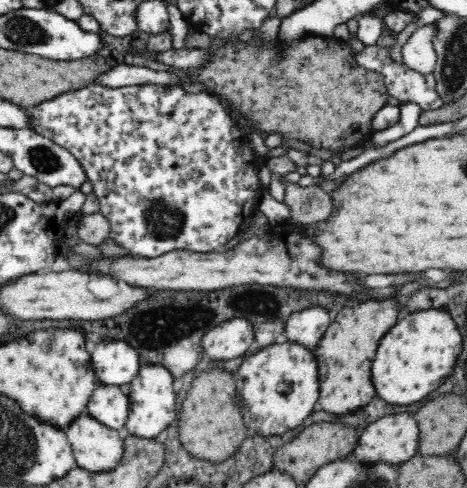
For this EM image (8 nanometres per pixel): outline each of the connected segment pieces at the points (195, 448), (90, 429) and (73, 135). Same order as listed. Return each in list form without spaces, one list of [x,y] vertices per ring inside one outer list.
[[[224,369],[198,374],[180,406],[178,426],[184,448],[196,458],[210,462],[222,462],[232,457],[246,438],[246,424],[240,410],[234,373]]]
[[[87,412],[68,424],[67,439],[77,466],[92,472],[108,472],[122,458],[123,432],[104,426]]]
[[[92,83],[84,88],[60,94],[51,100],[24,109],[24,111],[28,115],[28,123],[31,124],[30,130],[53,140],[58,146],[68,149],[68,152],[72,153],[72,156],[82,165],[86,180],[92,187],[92,193],[98,198],[99,212],[110,223],[109,238],[136,257],[154,258],[170,251],[209,253],[220,250],[239,234],[238,230],[246,225],[260,204],[263,188],[256,171],[259,157],[250,147],[250,138],[241,124],[225,110],[219,97],[207,94],[206,91],[198,89],[187,93],[183,87],[178,85],[164,84],[123,86],[112,90]]]

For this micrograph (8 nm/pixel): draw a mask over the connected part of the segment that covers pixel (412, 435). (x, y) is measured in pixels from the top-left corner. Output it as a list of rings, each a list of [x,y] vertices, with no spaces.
[[[388,414],[360,432],[357,447],[351,456],[366,463],[386,462],[398,466],[418,454],[419,438],[419,426],[412,414]]]

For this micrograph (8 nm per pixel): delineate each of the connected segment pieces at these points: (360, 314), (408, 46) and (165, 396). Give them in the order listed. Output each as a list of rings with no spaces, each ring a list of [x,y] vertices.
[[[356,304],[338,311],[314,349],[321,386],[317,408],[334,414],[352,413],[374,398],[370,366],[378,342],[396,324],[398,312],[400,304]]]
[[[426,25],[416,29],[403,44],[401,55],[406,67],[422,75],[434,73],[435,63],[431,59],[430,45],[436,25]]]
[[[160,364],[141,365],[138,368],[138,374],[125,388],[130,401],[130,412],[127,416],[125,431],[142,438],[156,438],[164,428],[170,426],[177,414],[176,394],[172,390],[172,382],[174,382],[172,374]]]

